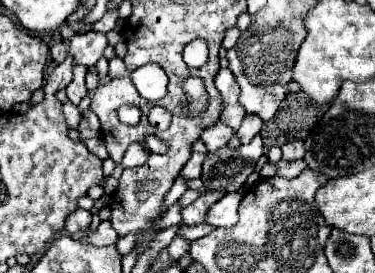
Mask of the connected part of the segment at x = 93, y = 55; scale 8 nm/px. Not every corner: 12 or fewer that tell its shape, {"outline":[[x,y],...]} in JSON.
{"outline":[[98,32],[70,38],[70,56],[92,68],[102,58],[106,36]]}

